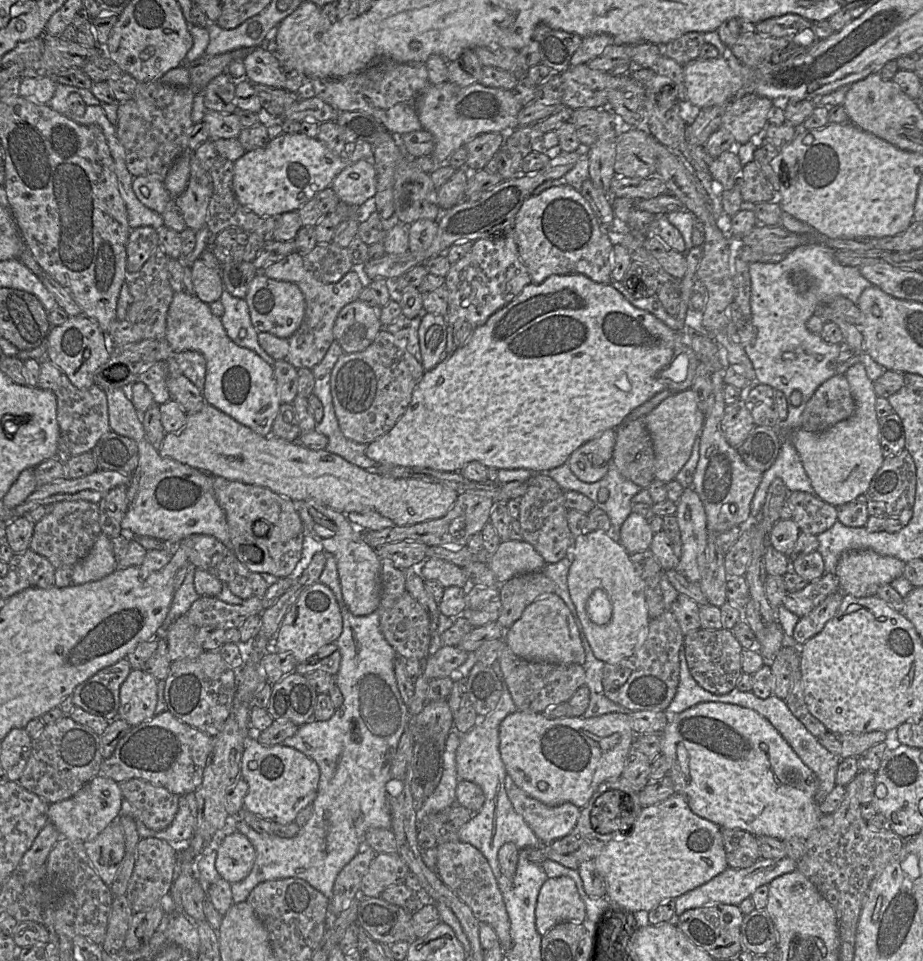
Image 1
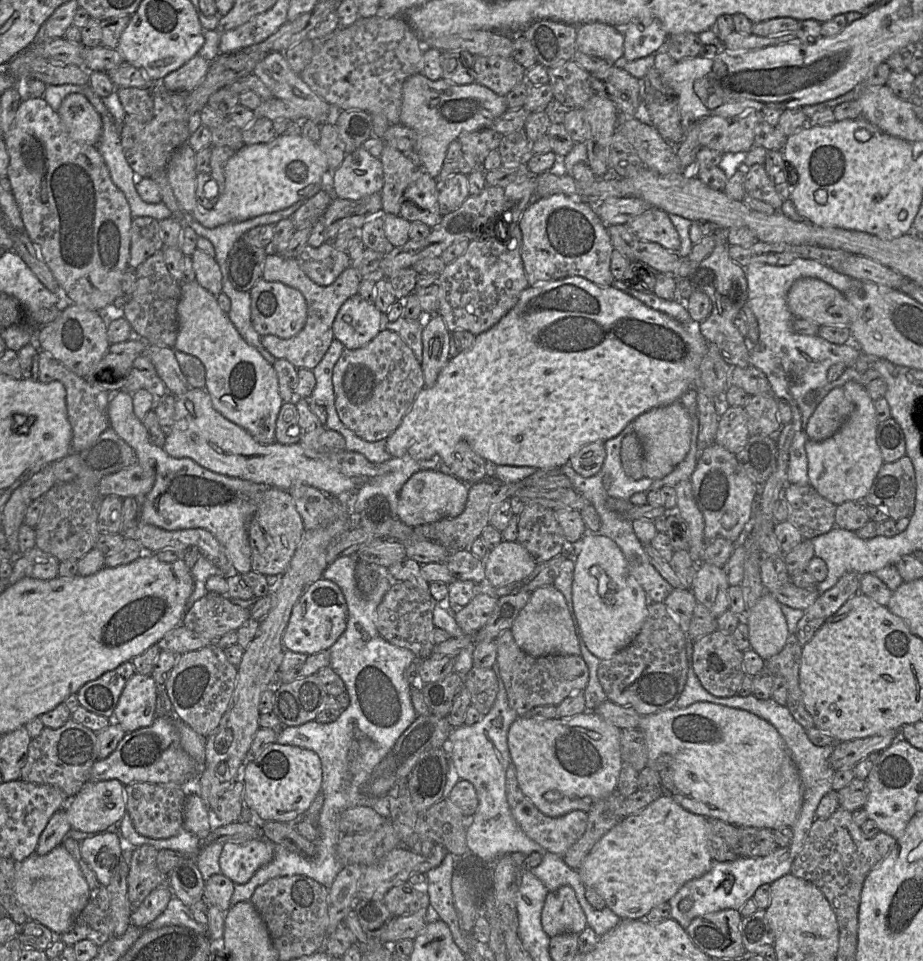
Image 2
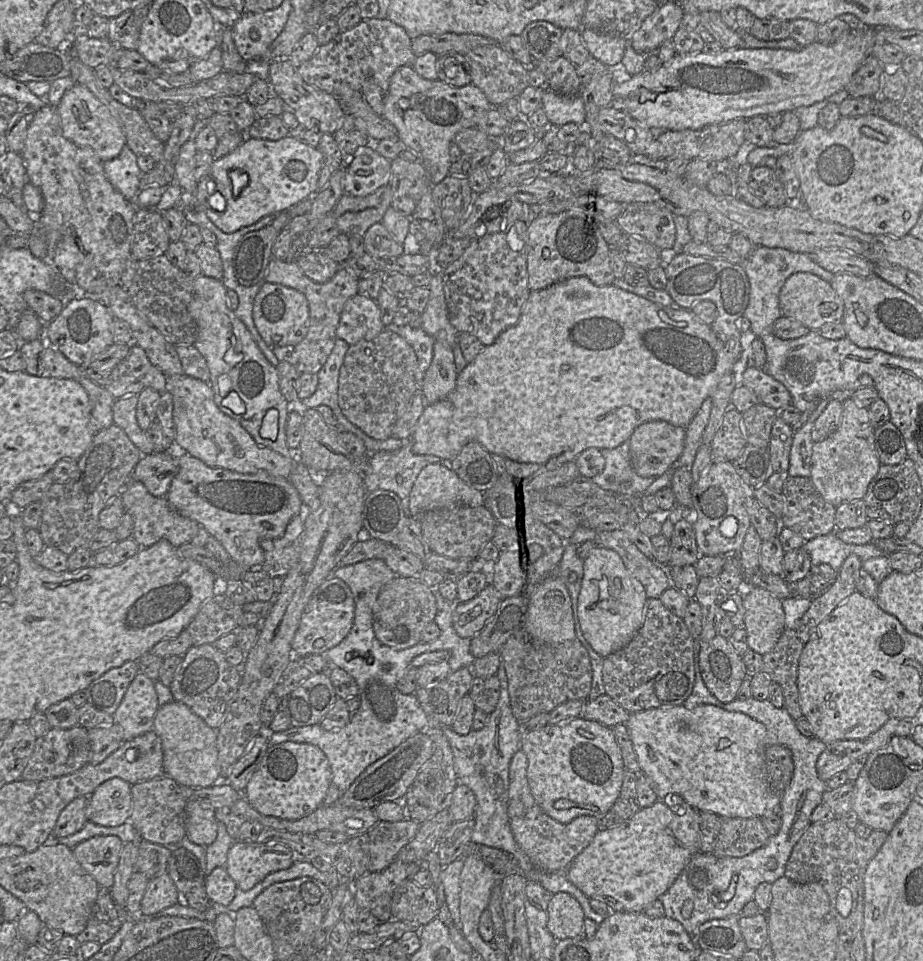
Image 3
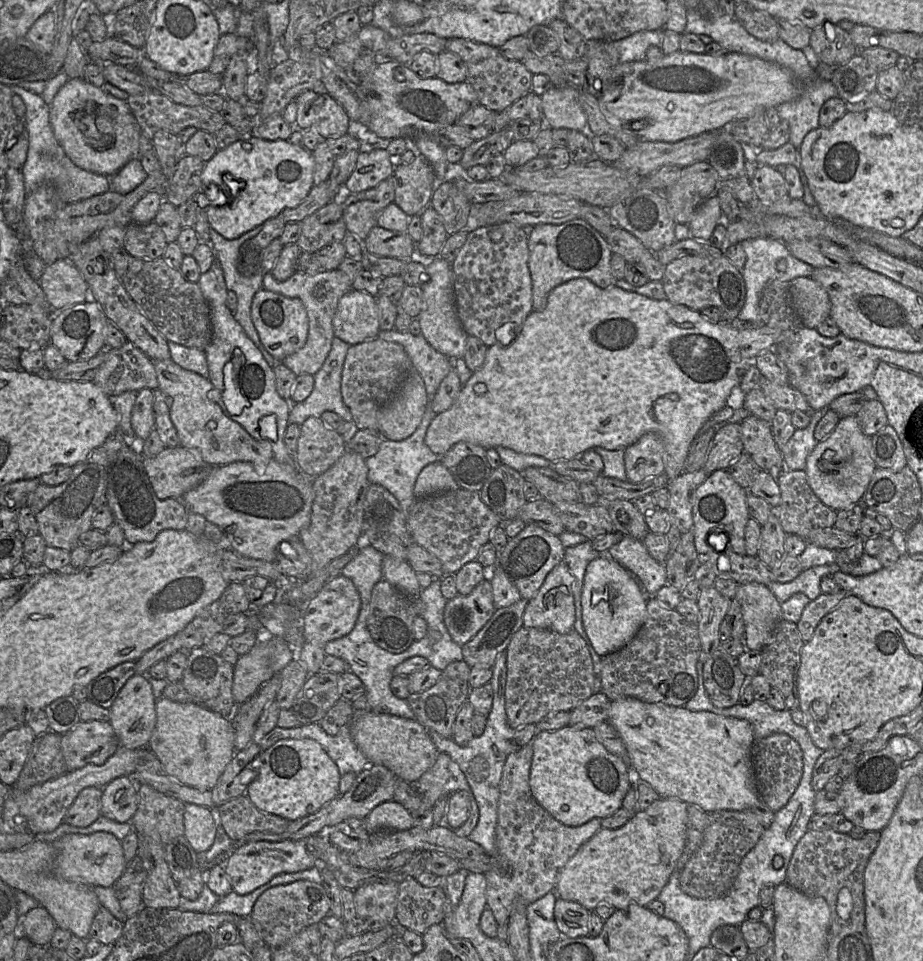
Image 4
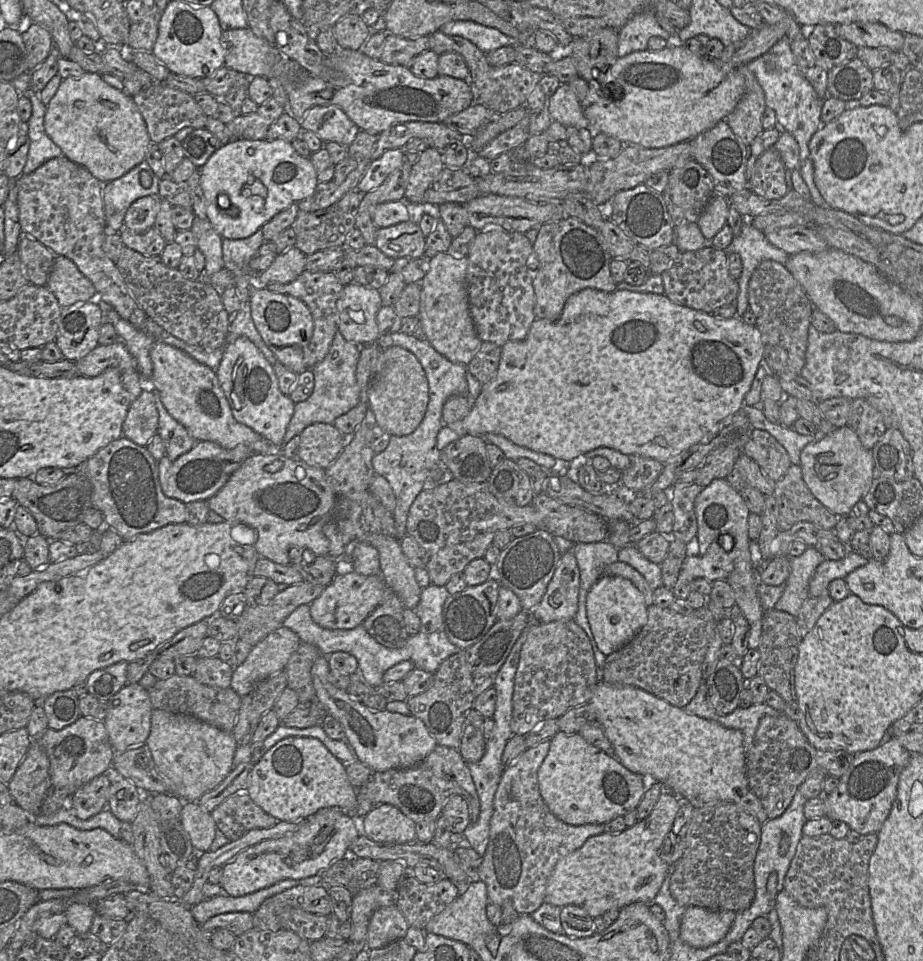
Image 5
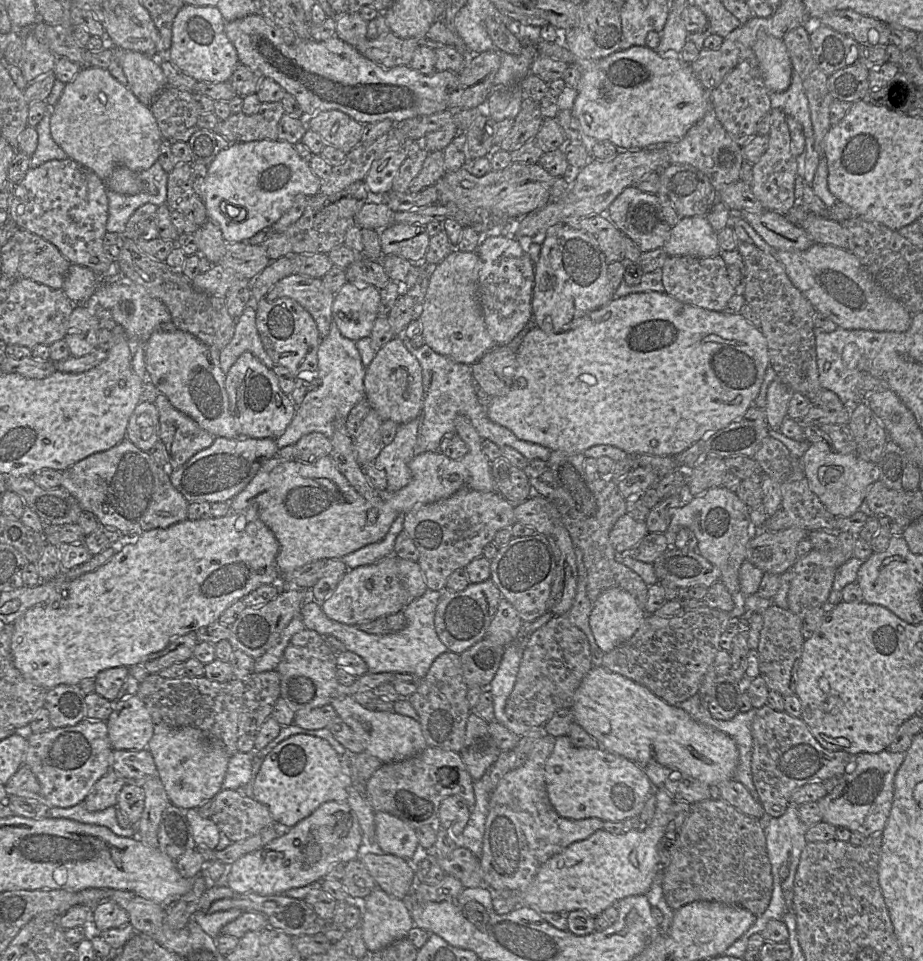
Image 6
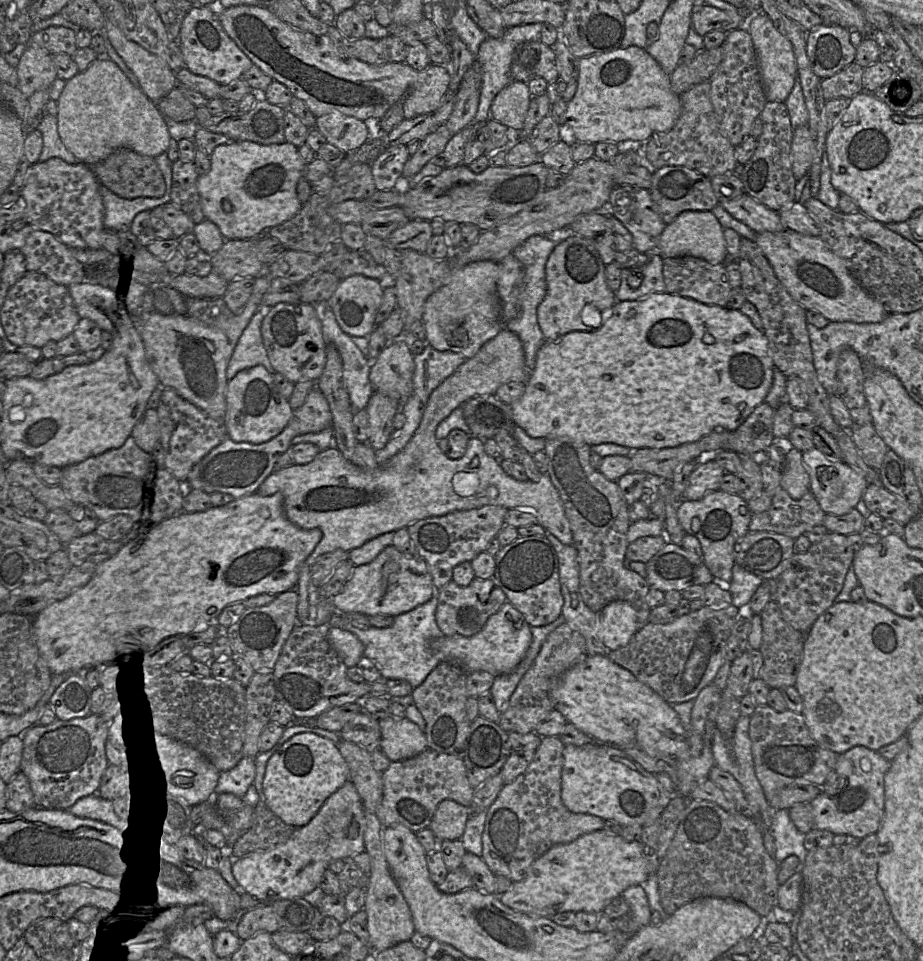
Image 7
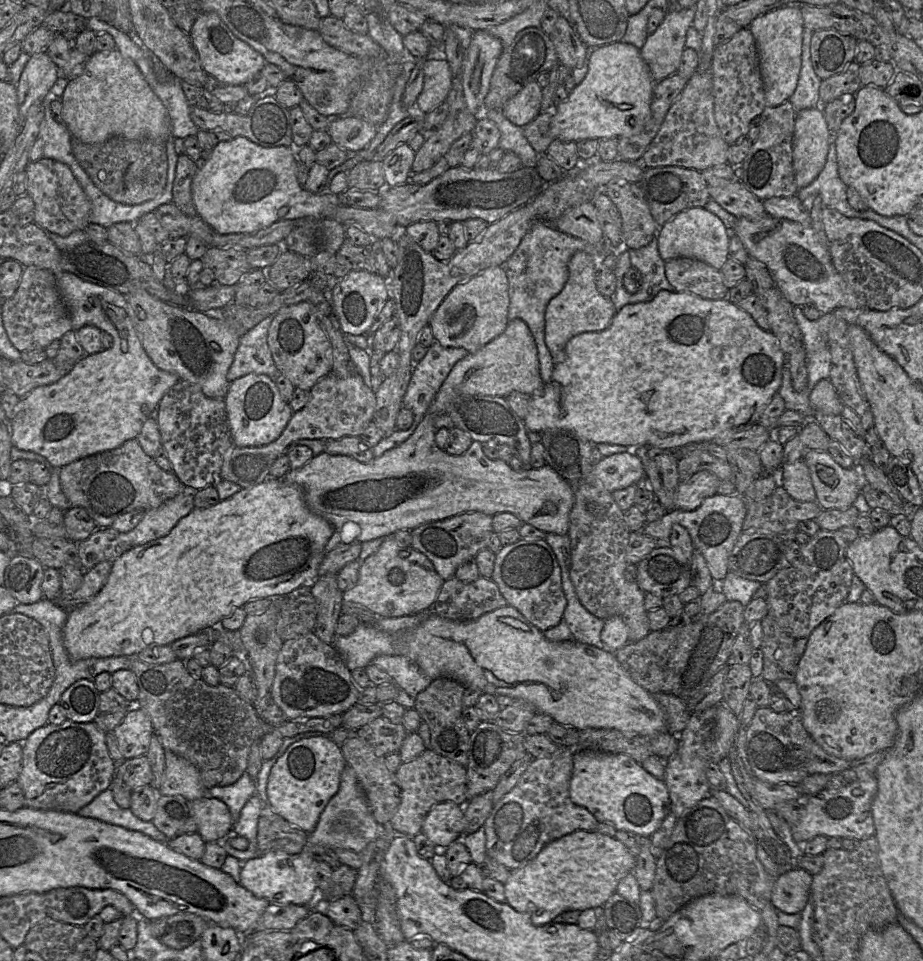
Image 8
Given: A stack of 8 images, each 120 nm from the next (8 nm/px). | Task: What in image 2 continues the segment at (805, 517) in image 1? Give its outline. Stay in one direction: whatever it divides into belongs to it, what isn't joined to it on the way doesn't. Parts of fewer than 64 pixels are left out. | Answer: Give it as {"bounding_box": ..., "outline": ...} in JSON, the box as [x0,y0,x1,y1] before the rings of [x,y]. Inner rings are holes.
{"bounding_box":[783,484,837,539],"outline":[[[787,484],[783,490],[783,497],[789,508],[787,521],[800,531],[803,539],[813,539],[835,527],[837,506],[822,497],[811,485]]]}

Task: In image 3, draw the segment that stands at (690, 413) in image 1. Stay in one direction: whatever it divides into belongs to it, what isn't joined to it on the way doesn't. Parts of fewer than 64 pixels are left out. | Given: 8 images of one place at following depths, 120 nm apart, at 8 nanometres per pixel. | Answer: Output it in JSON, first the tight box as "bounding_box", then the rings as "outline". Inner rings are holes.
{"bounding_box":[629,420,686,477],"outline":[[[662,420],[645,422],[629,438],[631,465],[641,477],[663,475],[684,450],[686,428]]]}

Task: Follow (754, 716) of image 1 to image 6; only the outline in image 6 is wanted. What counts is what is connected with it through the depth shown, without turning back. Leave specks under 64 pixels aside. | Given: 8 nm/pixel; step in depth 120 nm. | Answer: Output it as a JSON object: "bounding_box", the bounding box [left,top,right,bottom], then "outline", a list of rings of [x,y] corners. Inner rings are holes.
{"bounding_box":[570,666,739,788],"outline":[[[603,666],[592,667],[581,681],[570,708],[574,722],[595,738],[598,748],[638,765],[661,764],[676,768],[711,788],[734,778],[739,759],[735,741],[726,733],[695,721],[647,687]]]}

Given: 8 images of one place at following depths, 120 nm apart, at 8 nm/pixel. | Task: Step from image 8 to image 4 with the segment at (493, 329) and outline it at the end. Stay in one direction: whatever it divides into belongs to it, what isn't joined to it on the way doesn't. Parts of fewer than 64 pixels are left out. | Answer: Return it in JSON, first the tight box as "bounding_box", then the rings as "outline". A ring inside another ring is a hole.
{"bounding_box":[411,244,468,360],"outline":[[[417,244],[411,257],[425,265],[429,280],[423,284],[423,308],[418,315],[422,335],[427,342],[438,352],[450,360],[464,358],[468,334],[465,332],[457,315],[455,294],[453,287],[452,265],[439,256],[424,256],[417,251]]]}

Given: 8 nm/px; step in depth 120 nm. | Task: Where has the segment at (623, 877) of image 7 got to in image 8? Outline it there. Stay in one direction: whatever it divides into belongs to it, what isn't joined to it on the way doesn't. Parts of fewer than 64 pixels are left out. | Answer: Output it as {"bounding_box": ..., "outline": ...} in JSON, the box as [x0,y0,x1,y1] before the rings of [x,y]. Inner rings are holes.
{"bounding_box":[504,831,636,926],"outline":[[[574,831],[547,844],[524,867],[511,870],[504,884],[506,903],[528,915],[534,925],[544,926],[562,913],[603,906],[635,865],[636,857],[616,838],[596,831]]]}

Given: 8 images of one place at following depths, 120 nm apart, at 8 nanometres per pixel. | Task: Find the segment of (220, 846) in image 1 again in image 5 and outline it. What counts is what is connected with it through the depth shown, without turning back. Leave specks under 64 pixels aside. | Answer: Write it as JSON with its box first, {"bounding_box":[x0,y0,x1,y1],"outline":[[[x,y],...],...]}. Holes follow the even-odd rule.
{"bounding_box":[220,808,363,897],"outline":[[[324,808],[305,818],[296,832],[281,838],[265,840],[246,848],[224,865],[220,880],[224,894],[233,897],[244,896],[285,879],[298,880],[320,874],[335,861],[345,858],[349,854],[352,843],[363,834],[358,819],[360,818],[351,818],[338,808]]]}

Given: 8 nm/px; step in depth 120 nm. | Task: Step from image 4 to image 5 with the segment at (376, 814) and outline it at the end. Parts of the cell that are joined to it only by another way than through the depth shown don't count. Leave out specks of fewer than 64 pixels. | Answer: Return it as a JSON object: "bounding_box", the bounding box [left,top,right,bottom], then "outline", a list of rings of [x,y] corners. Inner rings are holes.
{"bounding_box":[358,804,416,844],"outline":[[[390,804],[375,806],[358,819],[363,834],[385,844],[407,844],[416,841],[415,823]]]}

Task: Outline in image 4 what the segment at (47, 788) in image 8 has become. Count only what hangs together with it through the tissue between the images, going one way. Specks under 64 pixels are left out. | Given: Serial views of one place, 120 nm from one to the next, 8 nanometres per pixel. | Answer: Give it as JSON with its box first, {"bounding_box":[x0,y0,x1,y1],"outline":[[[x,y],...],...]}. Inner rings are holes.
{"bounding_box":[61,721,120,771],"outline":[[[80,721],[61,735],[61,749],[68,768],[73,771],[88,764],[102,765],[120,746],[110,722]]]}

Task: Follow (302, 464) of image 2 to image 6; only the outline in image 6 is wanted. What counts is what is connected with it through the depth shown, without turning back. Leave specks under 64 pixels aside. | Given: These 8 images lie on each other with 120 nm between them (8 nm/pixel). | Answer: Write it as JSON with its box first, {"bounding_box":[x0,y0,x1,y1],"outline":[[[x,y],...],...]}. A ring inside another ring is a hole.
{"bounding_box":[145,329,241,439],"outline":[[[179,329],[174,332],[157,330],[147,343],[145,368],[151,382],[176,409],[215,436],[237,439],[241,436],[229,410],[225,374],[219,362],[220,351]]]}

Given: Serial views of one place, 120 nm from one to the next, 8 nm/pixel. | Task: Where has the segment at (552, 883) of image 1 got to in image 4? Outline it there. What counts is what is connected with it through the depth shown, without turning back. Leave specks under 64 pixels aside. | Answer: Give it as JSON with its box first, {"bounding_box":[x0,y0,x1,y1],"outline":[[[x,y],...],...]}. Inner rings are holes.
{"bounding_box":[554,898,591,938],"outline":[[[558,898],[554,907],[554,919],[560,932],[568,938],[586,937],[589,932],[591,911],[577,902]]]}

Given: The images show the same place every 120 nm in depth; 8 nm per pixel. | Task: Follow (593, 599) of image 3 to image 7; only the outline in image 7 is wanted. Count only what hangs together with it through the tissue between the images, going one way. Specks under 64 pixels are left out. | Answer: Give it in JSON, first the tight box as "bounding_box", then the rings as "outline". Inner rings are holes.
{"bounding_box":[599,601,637,651],"outline":[[[613,601],[599,613],[599,639],[612,651],[626,646],[637,631],[637,613],[626,601]]]}

